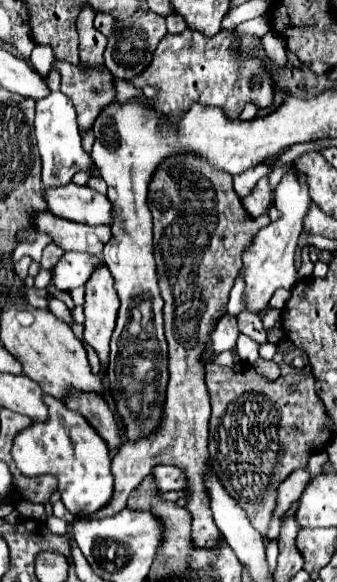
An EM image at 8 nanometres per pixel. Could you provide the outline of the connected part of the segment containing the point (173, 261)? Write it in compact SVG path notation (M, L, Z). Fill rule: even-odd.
M171 155L167 161L159 163L159 167L155 169L155 175L151 177L151 183L149 183L149 195L147 195L147 205L149 205L149 211L153 215L153 251L155 251L155 265L157 265L157 275L159 275L159 291L161 291L161 299L165 301L163 305L163 321L165 321L165 335L167 335L167 343L169 343L169 383L167 383L167 403L163 407L163 423L159 423L159 431L155 431L155 435L151 435L151 439L139 439L139 443L123 443L117 451L117 455L113 457L113 463L111 463L111 469L113 469L113 477L115 477L115 493L113 493L113 499L107 507L103 507L99 513L93 513L89 515L89 519L95 519L95 517L111 517L115 513L119 513L125 505L127 505L127 497L129 493L145 479L145 475L151 471L151 467L159 465L159 463L167 463L167 465L175 465L175 467L181 467L185 473L187 473L187 479L191 481L189 485L189 505L187 509L191 511L193 515L193 543L195 547L205 547L205 549L211 549L215 551L217 549L217 543L219 543L219 529L211 517L211 509L209 509L209 499L207 499L207 491L203 487L203 477L205 477L205 469L207 469L207 461L209 461L209 451L207 451L207 423L209 423L209 413L211 413L211 407L209 407L209 393L207 393L207 387L205 387L205 345L207 345L207 339L209 339L209 333L211 329L215 327L217 319L223 315L225 307L227 307L227 299L229 299L229 291L239 275L239 265L241 265L241 253L249 247L251 243L251 237L257 233L257 229L265 227L271 223L269 215L263 213L259 215L257 219L249 217L249 213L245 211L241 199L237 197L237 193L233 191L233 183L229 183L221 173L225 171L219 171L217 167L211 167L209 163L203 163L203 159L195 157L195 155Z

